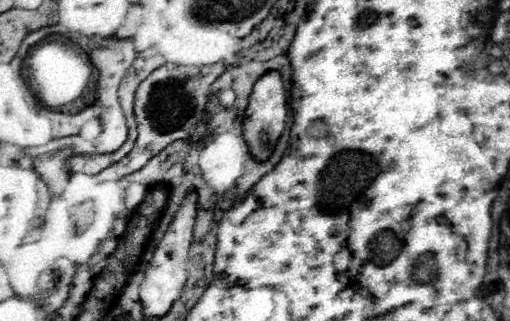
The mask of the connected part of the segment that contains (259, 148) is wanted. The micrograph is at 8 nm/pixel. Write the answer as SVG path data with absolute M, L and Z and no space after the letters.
M266 72L254 84L248 108L244 112L244 140L250 146L250 154L256 160L270 158L270 154L274 150L274 144L278 142L278 138L284 132L284 126L286 126L286 92L284 92L284 84L282 84L282 78L280 78L278 72Z

